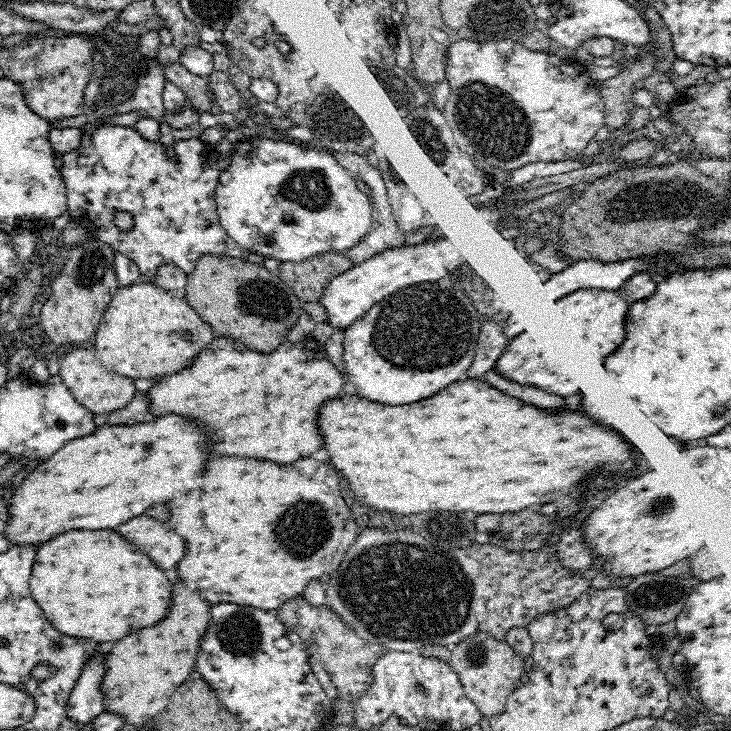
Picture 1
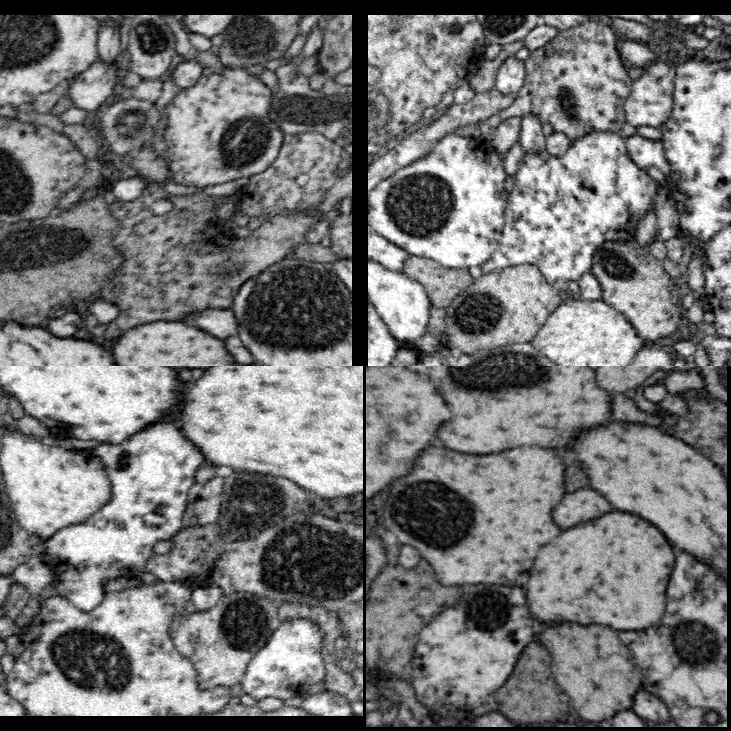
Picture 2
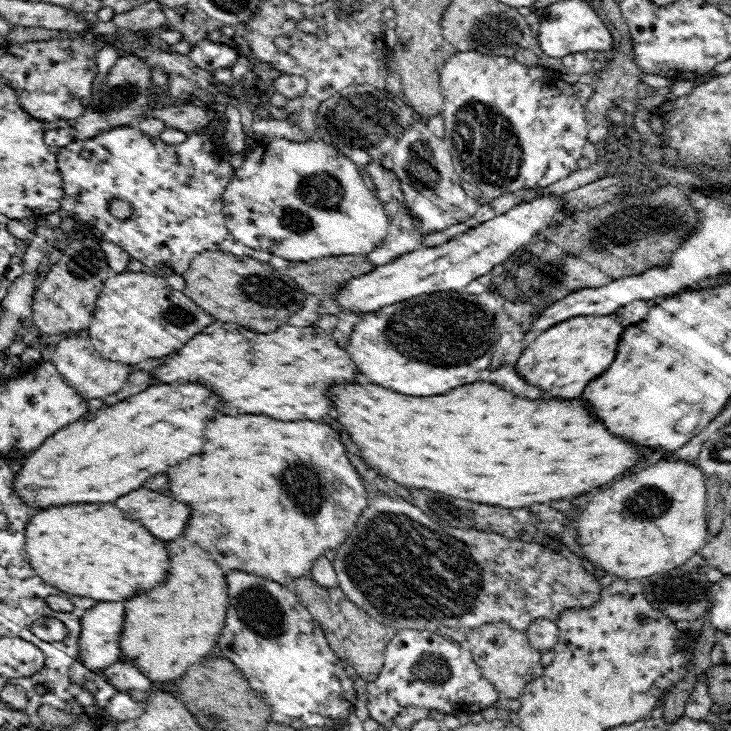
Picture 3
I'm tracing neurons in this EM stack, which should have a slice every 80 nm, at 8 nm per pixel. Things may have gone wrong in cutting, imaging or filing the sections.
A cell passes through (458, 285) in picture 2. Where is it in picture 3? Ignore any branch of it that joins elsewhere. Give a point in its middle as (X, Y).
(321, 278)

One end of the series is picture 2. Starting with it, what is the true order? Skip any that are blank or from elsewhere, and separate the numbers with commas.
2, 1, 3

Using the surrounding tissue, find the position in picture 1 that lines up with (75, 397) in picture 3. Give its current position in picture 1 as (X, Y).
(87, 412)

